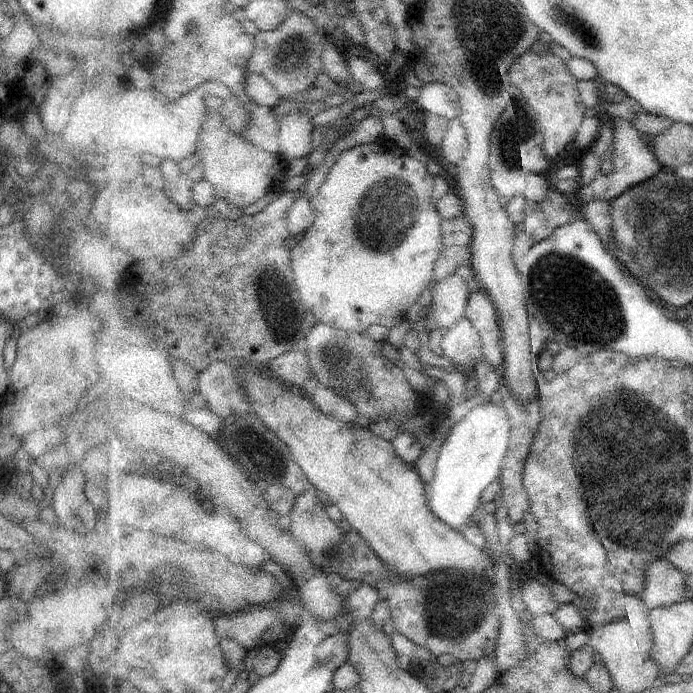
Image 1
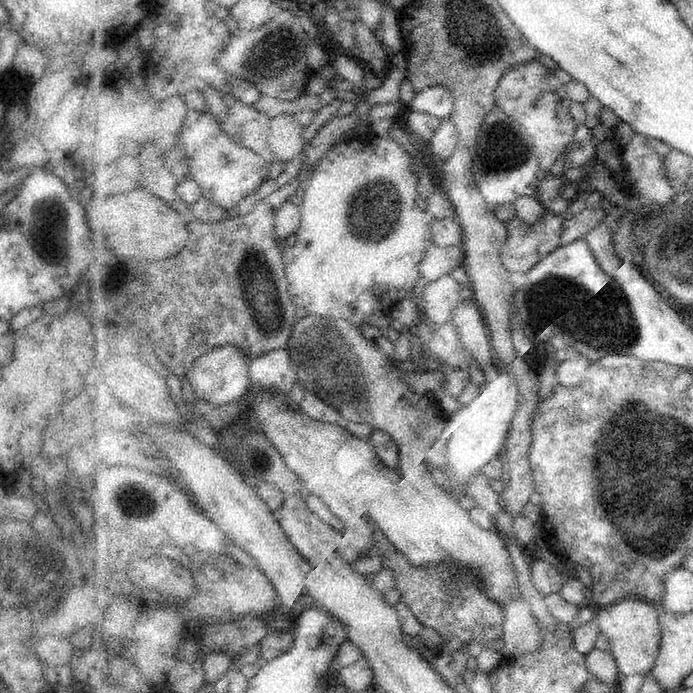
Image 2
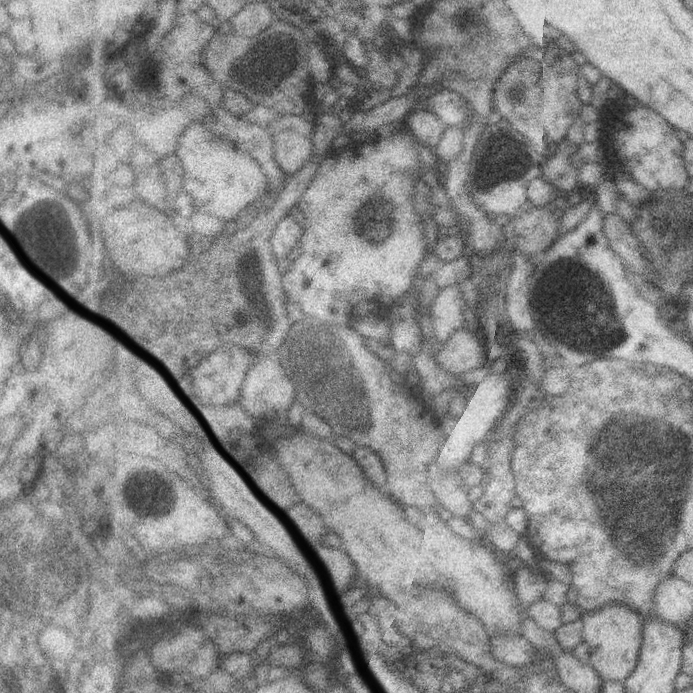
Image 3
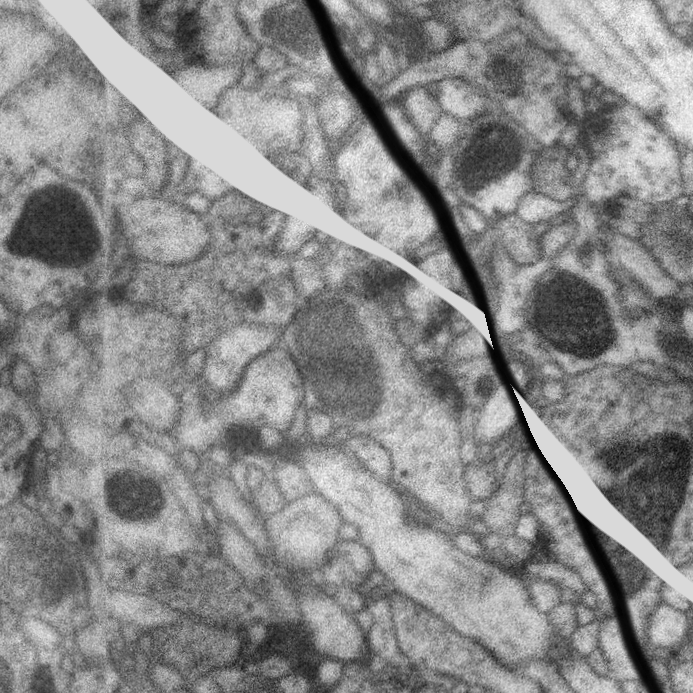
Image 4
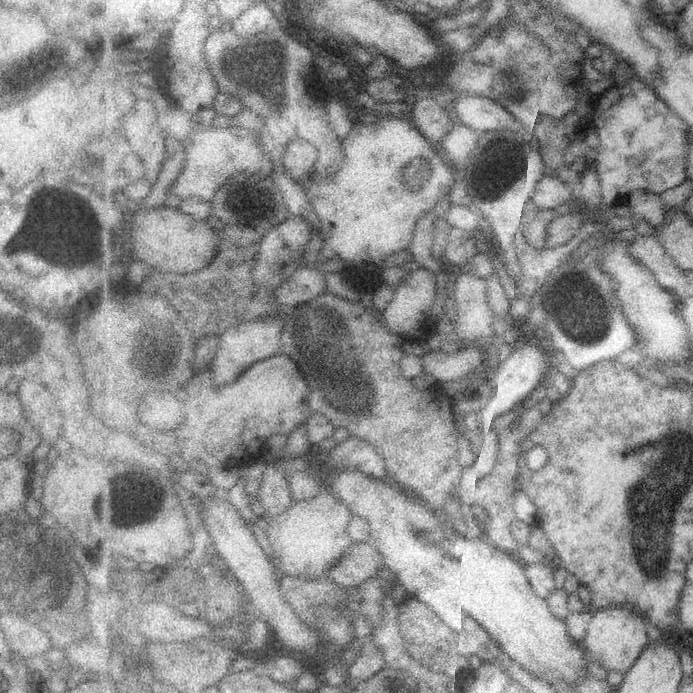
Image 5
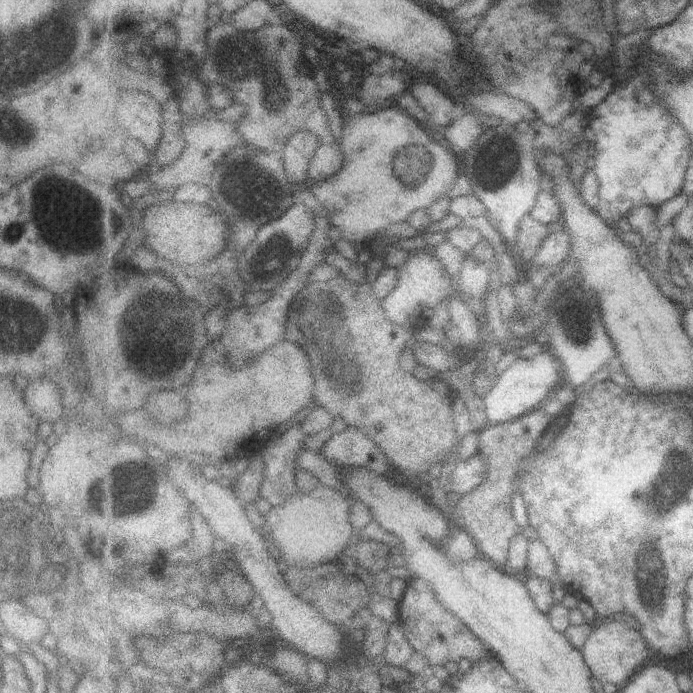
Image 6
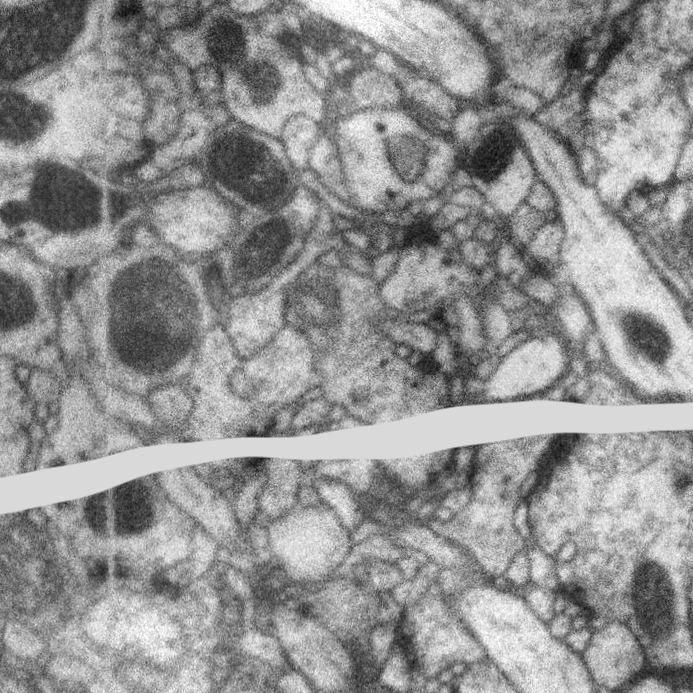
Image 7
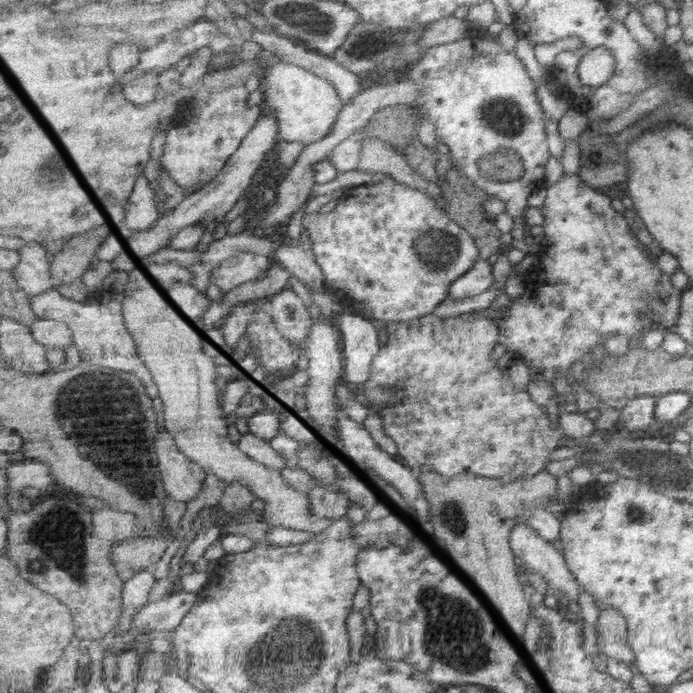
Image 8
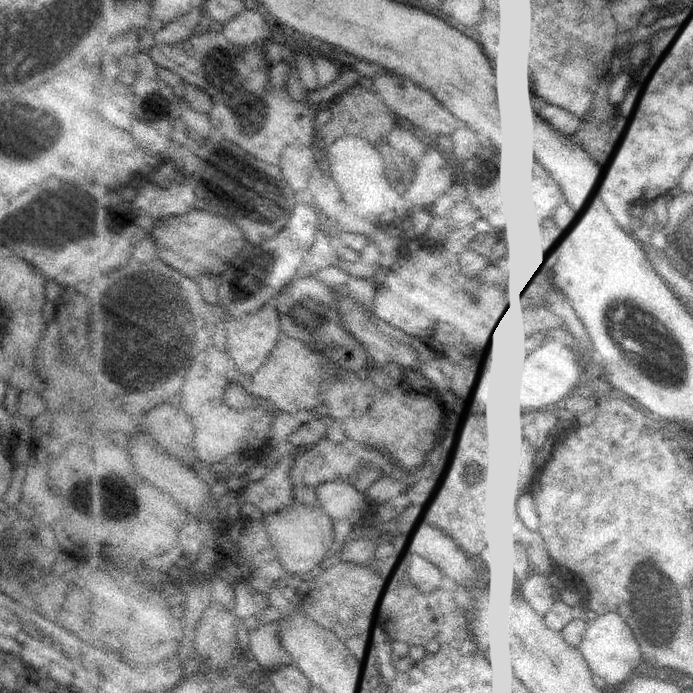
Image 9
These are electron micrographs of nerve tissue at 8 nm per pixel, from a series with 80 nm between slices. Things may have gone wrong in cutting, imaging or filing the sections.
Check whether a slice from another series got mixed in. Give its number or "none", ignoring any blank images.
8

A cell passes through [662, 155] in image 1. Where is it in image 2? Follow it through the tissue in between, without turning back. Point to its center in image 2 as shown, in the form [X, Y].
[685, 172]

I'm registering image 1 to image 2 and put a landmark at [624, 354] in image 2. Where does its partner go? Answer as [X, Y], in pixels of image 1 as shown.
[612, 352]

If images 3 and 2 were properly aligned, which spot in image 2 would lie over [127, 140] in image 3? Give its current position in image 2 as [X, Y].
[130, 130]

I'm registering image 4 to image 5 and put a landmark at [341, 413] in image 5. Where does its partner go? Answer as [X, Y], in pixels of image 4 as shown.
[338, 411]

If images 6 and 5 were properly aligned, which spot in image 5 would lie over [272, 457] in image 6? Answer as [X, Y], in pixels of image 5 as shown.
[270, 469]

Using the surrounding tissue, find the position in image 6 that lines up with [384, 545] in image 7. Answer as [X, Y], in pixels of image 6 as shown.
[382, 528]

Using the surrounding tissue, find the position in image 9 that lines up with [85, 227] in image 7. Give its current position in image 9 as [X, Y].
[80, 247]

